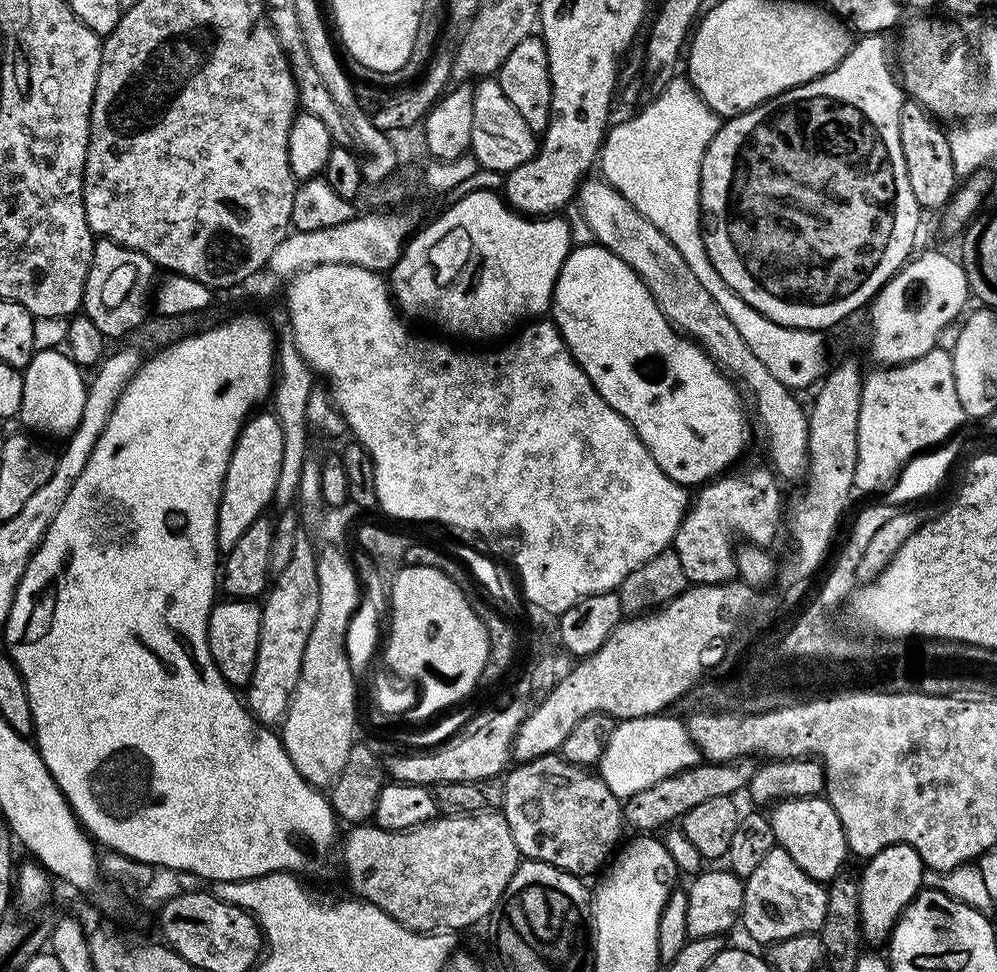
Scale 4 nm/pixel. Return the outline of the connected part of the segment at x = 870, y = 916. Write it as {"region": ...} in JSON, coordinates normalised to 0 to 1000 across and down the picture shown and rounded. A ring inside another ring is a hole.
{"region":[[[898,868],[889,870],[881,879],[877,879],[867,893],[867,898],[862,898],[863,906],[863,957],[868,968],[875,971],[886,972],[895,962],[895,954],[903,948],[903,942],[911,935],[911,929],[924,917],[927,909],[929,896],[921,874],[917,874],[911,868]]]}

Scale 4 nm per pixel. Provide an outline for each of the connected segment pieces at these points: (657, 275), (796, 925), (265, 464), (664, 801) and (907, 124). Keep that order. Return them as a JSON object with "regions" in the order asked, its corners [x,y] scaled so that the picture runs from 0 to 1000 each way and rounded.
{"regions":[[[[587,184],[583,188],[580,194],[580,209],[586,226],[594,238],[595,248],[602,254],[612,257],[620,265],[624,265],[624,270],[632,273],[642,283],[644,290],[652,298],[656,311],[660,311],[664,323],[673,331],[675,337],[697,350],[735,392],[744,396],[749,410],[752,416],[752,410],[754,410],[754,416],[758,419],[758,424],[762,427],[767,442],[770,443],[770,453],[774,456],[774,475],[777,479],[775,479],[777,487],[784,494],[786,492],[798,494],[798,496],[803,495],[810,479],[810,425],[807,417],[802,417],[794,408],[797,407],[795,400],[784,397],[784,393],[780,393],[780,389],[776,389],[776,385],[772,385],[772,381],[768,381],[768,377],[764,377],[764,372],[760,372],[760,368],[756,368],[756,364],[752,364],[752,356],[748,356],[744,344],[740,344],[740,340],[734,334],[732,327],[728,327],[728,323],[724,323],[724,319],[720,319],[720,311],[716,311],[716,307],[712,307],[712,302],[708,298],[704,298],[704,293],[700,291],[700,286],[696,286],[692,274],[688,274],[684,261],[680,261],[680,257],[676,257],[676,249],[672,249],[672,245],[668,245],[668,241],[664,241],[664,237],[660,237],[660,233],[656,233],[656,228],[648,228],[648,224],[644,224],[644,220],[640,220],[640,216],[636,216],[636,212],[632,212],[632,208],[628,208],[628,204],[624,204],[624,200],[620,200],[620,195],[616,195],[616,191],[612,191],[609,185],[594,184]]],[[[779,870],[768,879],[765,885],[746,905],[746,936],[744,955],[750,958],[754,967],[763,973],[779,971],[781,967],[796,965],[809,959],[821,960],[824,949],[828,944],[827,910],[821,905],[812,903],[788,874]]],[[[272,423],[254,427],[241,444],[231,471],[231,479],[225,493],[225,511],[221,514],[217,555],[222,565],[228,566],[247,549],[251,537],[266,530],[273,517],[280,484],[283,480],[284,449],[283,439]]],[[[750,780],[733,784],[700,784],[695,790],[686,790],[678,797],[664,800],[656,805],[656,809],[640,813],[640,817],[629,820],[624,827],[626,847],[631,853],[639,852],[637,855],[642,858],[657,857],[657,852],[669,853],[703,825],[712,821],[737,820],[738,815],[745,816],[758,792],[759,787]]],[[[908,102],[901,117],[901,146],[905,150],[905,163],[909,163],[909,183],[913,183],[913,195],[925,216],[950,214],[961,192],[957,171],[957,158],[953,158],[951,136],[935,116],[919,103]]]]}

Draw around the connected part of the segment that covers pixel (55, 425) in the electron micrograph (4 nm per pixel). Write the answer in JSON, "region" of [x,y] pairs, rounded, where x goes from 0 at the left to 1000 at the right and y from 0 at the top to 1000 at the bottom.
{"region":[[[67,361],[37,362],[32,371],[23,379],[22,418],[18,431],[25,441],[33,440],[44,449],[67,451],[82,434],[82,422],[86,418],[86,387]]]}

